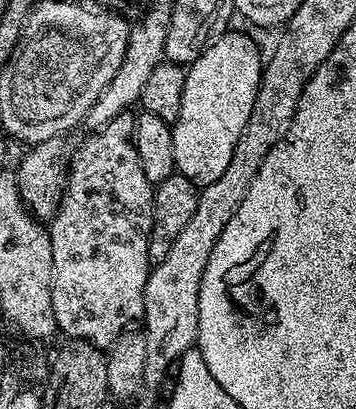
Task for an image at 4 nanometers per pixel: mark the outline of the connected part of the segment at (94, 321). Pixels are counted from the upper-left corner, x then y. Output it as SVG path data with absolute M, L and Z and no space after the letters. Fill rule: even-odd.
M126 111L122 115L114 118L107 124L104 128L95 129L91 134L92 136L88 136L84 141L81 142L80 145L76 148L76 153L72 156L72 165L67 165L66 168L66 194L64 197L60 199L60 208L56 211L56 215L52 217L50 221L50 231L48 233L48 237L50 238L50 242L52 243L52 309L54 310L54 318L56 319L57 329L62 333L65 332L65 337L74 339L74 340L85 340L88 343L92 343L95 347L98 347L103 350L107 350L112 347L112 343L115 342L118 337L121 336L126 331L129 331L133 327L132 324L141 319L144 314L144 287L146 286L146 282L148 281L148 274L150 271L150 265L148 263L148 239L150 238L150 230L152 229L152 194L154 191L154 186L148 179L146 178L146 174L142 174L142 162L138 162L138 150L136 149L136 142L133 139L136 130L136 122L131 111Z

